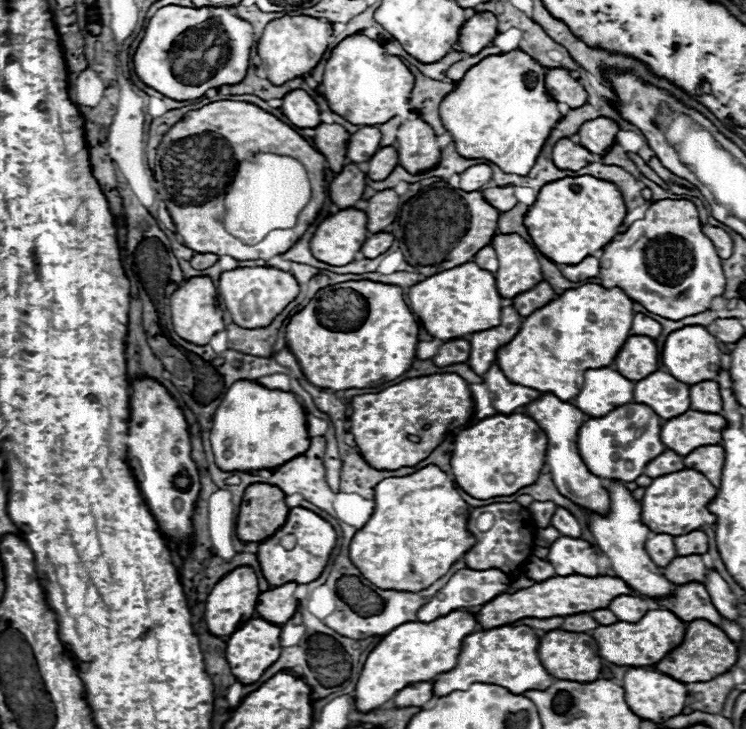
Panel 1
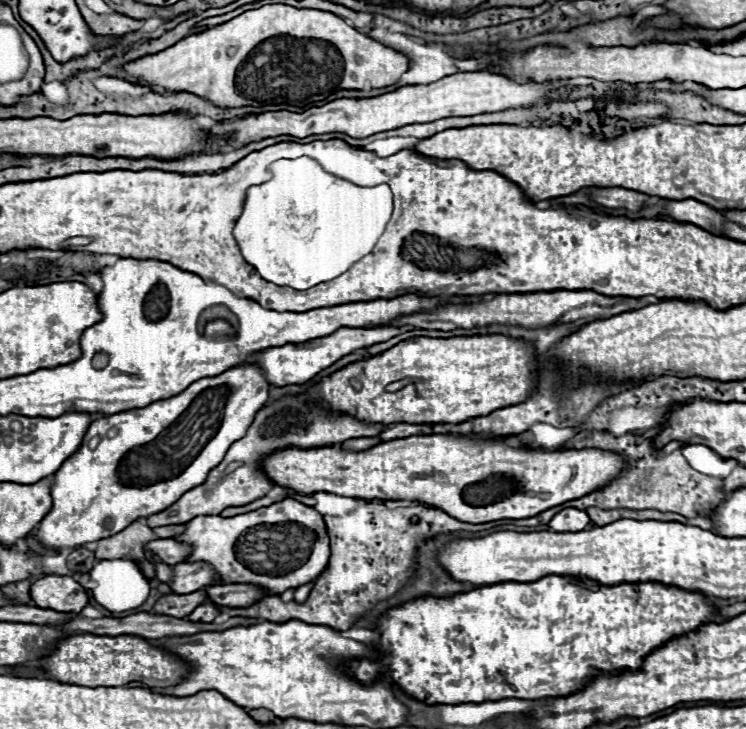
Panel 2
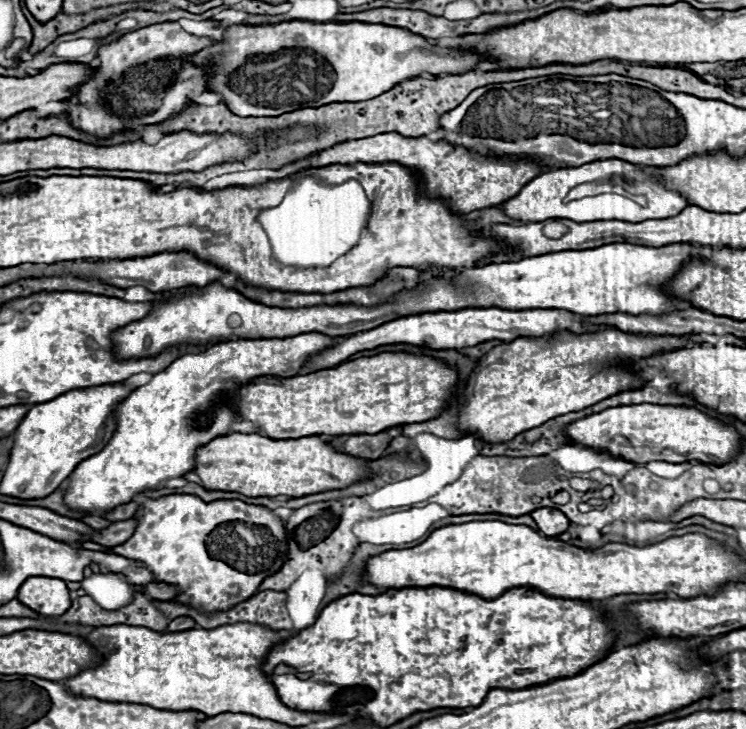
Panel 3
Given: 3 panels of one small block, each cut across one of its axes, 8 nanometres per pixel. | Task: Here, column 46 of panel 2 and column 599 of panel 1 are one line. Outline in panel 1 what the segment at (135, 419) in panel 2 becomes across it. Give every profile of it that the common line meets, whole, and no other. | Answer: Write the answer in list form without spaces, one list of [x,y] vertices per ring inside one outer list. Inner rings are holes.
[[[606,480],[606,490],[610,494],[610,510],[608,514],[596,514],[596,512],[588,512],[588,526],[590,532],[596,540],[596,546],[610,558],[612,568],[616,572],[618,578],[622,578],[624,582],[628,582],[628,586],[632,586],[632,590],[636,590],[638,594],[646,596],[646,598],[660,598],[664,594],[672,592],[672,582],[664,578],[664,574],[660,572],[660,568],[648,558],[646,550],[644,550],[644,542],[648,540],[648,526],[644,526],[642,518],[640,518],[640,502],[632,496],[632,492],[616,480]]]

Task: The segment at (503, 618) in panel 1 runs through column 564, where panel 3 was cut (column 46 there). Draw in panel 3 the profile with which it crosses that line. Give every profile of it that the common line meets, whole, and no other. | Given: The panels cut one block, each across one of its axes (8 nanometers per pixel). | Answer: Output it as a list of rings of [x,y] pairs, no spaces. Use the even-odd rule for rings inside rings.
[[[48,576],[28,578],[18,590],[18,600],[42,616],[60,616],[72,606],[66,582]]]

